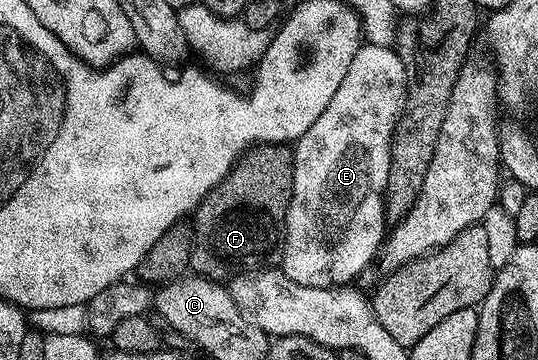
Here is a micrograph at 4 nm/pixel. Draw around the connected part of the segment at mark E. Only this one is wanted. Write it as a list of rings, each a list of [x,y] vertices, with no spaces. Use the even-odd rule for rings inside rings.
[[[364,42],[360,46],[357,57],[353,57],[353,62],[349,64],[349,73],[345,73],[341,86],[337,88],[337,93],[333,93],[329,105],[325,105],[325,113],[321,113],[321,117],[317,117],[317,121],[313,121],[313,125],[309,125],[309,129],[305,129],[303,136],[295,140],[293,144],[295,157],[293,193],[291,194],[291,204],[287,210],[287,240],[281,264],[281,269],[285,273],[285,277],[289,277],[289,281],[297,281],[297,285],[309,285],[310,287],[342,287],[355,281],[351,279],[357,278],[367,266],[371,267],[376,262],[380,247],[384,244],[385,236],[389,231],[385,196],[389,181],[389,165],[391,164],[391,138],[395,132],[395,122],[403,114],[406,100],[407,78],[400,52],[389,47]]]

